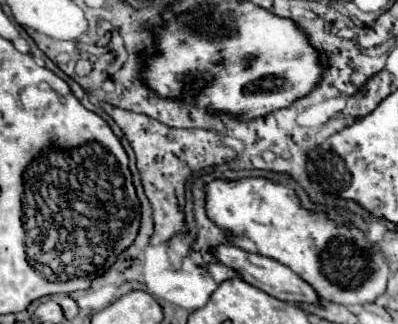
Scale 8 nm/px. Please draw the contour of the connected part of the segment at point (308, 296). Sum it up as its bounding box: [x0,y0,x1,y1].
[214,245,320,303]

